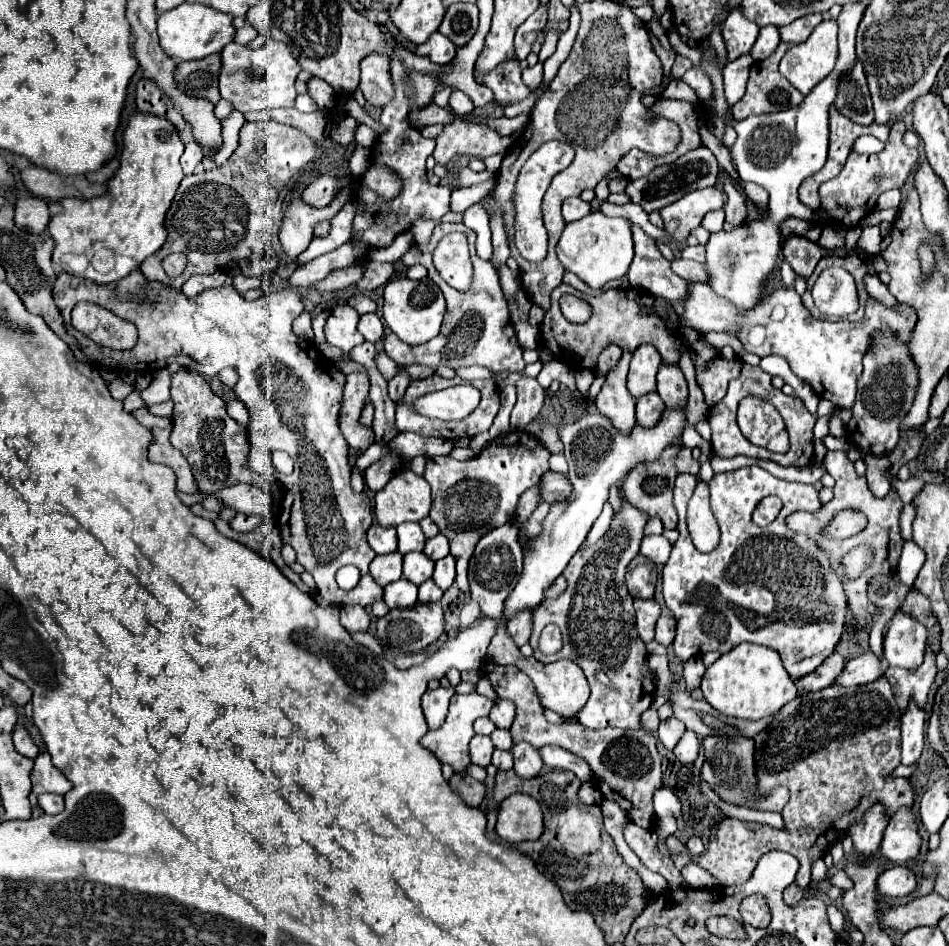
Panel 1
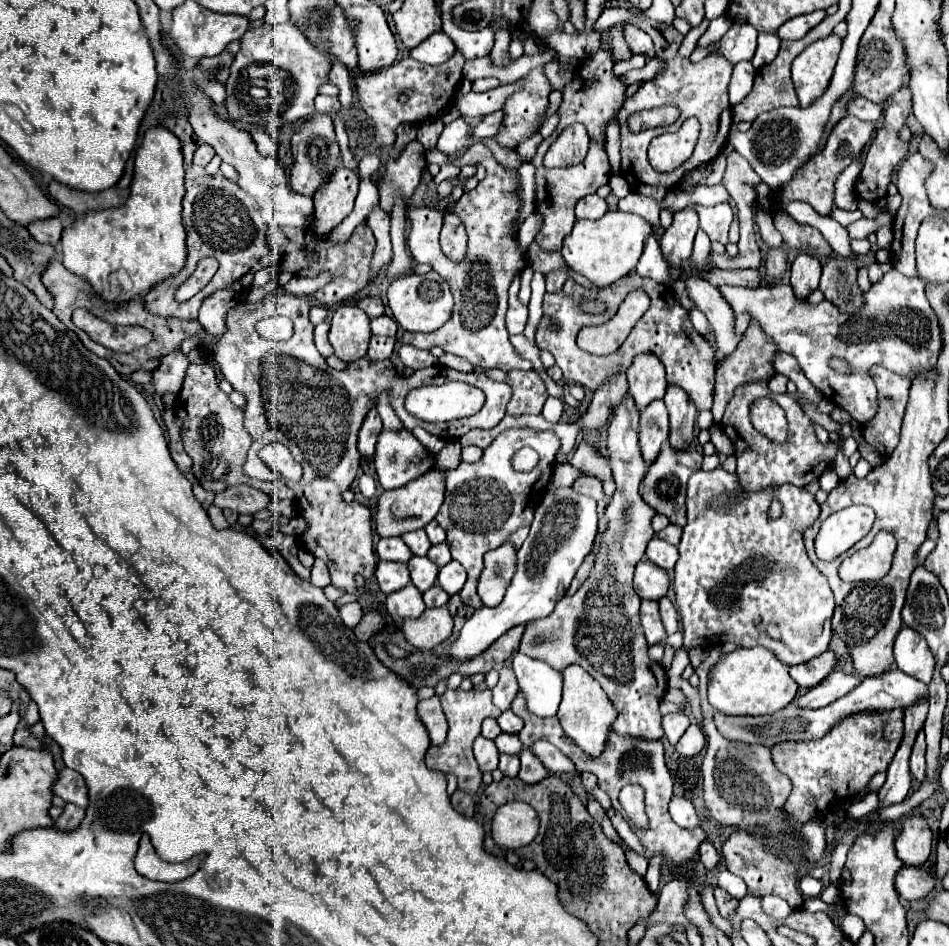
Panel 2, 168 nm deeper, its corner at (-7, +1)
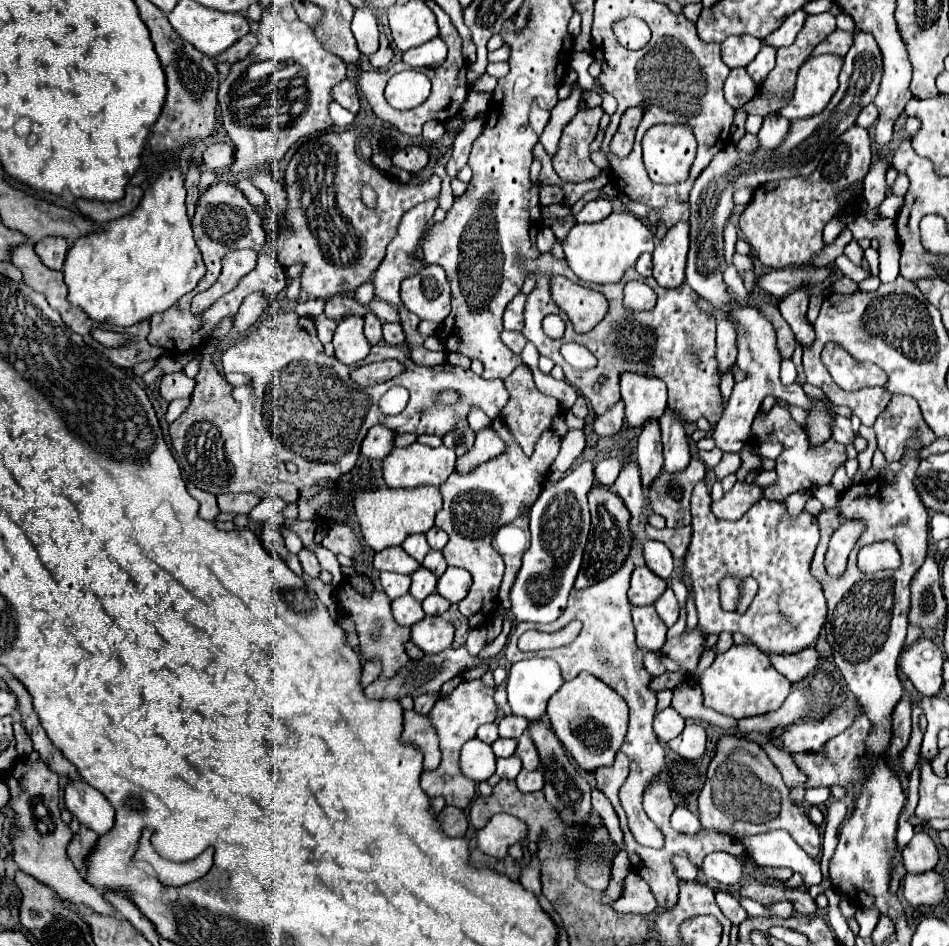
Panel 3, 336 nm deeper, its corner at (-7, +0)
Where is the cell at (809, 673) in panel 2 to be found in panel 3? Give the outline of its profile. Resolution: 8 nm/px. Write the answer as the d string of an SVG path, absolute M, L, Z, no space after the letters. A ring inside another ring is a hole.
M808 647L804 651L798 651L796 655L770 655L770 661L784 677L796 683L814 671L818 663L818 653L814 647Z

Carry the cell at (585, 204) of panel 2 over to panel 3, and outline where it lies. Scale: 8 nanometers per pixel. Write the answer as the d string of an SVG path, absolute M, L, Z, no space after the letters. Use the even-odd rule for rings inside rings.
M598 197L598 199L588 201L588 203L584 205L584 209L576 215L576 221L578 221L578 223L596 223L596 221L608 217L610 213L612 213L610 201L604 199L604 197Z

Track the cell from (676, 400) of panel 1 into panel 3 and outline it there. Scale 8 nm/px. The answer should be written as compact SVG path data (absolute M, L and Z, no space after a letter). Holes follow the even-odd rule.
M666 409L658 423L662 431L664 471L668 473L684 471L684 467L688 467L690 463L690 447L688 447L688 435L684 431L682 419L676 417L670 409Z

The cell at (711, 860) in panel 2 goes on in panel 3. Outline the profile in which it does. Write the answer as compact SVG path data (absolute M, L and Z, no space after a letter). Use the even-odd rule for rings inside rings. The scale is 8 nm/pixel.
M708 853L702 863L702 871L708 879L714 879L722 885L736 885L746 877L742 859L736 859L730 853Z

